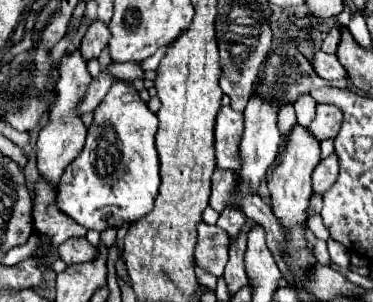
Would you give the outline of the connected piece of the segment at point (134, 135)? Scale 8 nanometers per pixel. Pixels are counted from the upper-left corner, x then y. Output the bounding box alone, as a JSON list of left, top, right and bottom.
[58,82,158,230]

